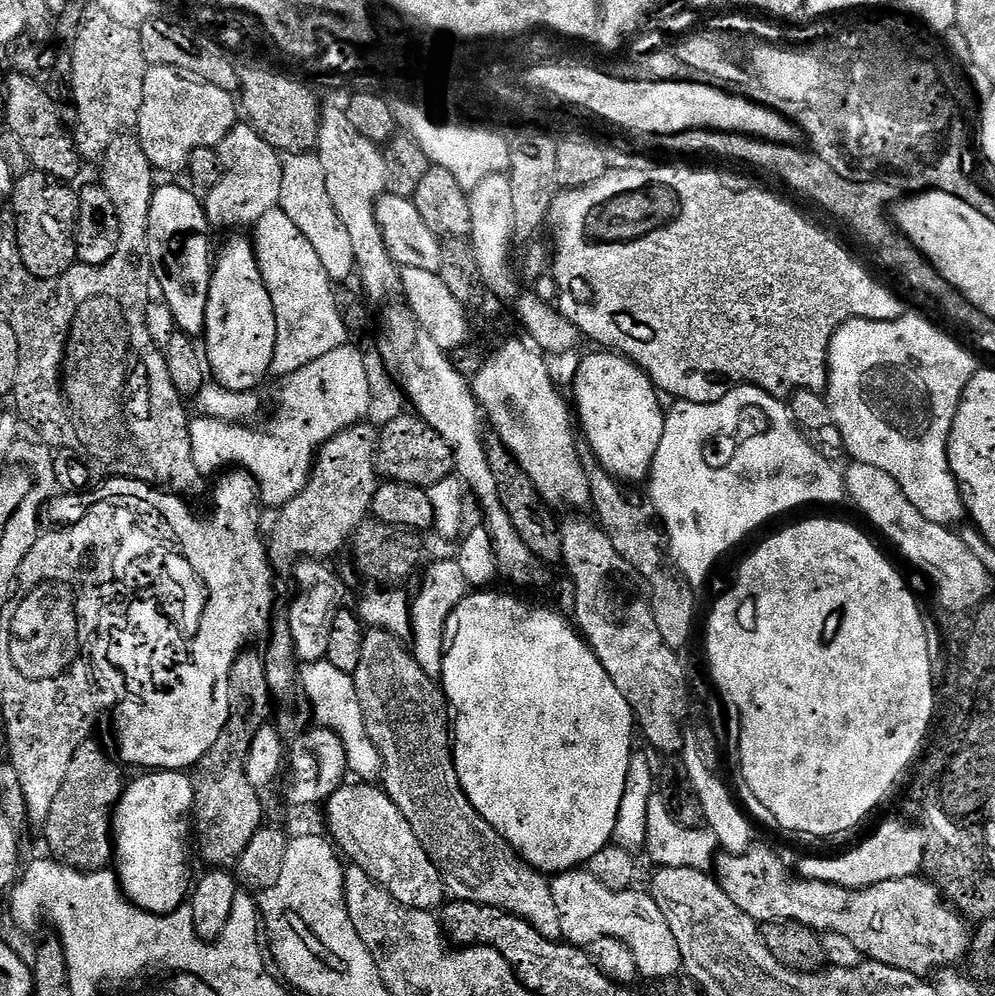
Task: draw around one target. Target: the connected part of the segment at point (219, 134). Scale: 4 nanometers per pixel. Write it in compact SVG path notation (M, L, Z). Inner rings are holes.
M149 67L142 86L142 110L134 125L140 138L142 150L146 150L146 158L150 158L153 169L160 172L181 172L188 167L188 159L192 152L199 148L216 148L230 134L230 130L238 123L238 100L235 95L222 90L213 84L205 84L203 80L189 78L175 68Z

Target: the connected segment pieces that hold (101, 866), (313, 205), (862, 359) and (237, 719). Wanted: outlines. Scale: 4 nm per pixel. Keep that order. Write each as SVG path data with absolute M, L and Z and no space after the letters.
M89 738L82 746L78 746L74 759L70 762L66 779L62 781L58 795L54 797L54 802L50 805L50 818L46 818L46 822L42 825L44 840L48 843L47 855L59 864L65 864L79 872L103 872L113 863L112 814L116 811L116 803L119 802L126 787L123 772L125 769L115 759L112 761L104 753L103 746L95 744L94 741L95 739Z
M290 152L283 157L282 166L282 198L280 209L302 230L306 242L314 246L314 254L318 254L318 262L322 262L322 270L326 270L333 282L348 282L356 272L354 245L350 242L350 234L334 210L334 202L330 202L330 193L326 190L326 173L322 170L319 155L312 152Z
M905 314L896 320L848 320L834 333L828 347L826 399L838 430L842 430L845 453L857 464L875 466L890 474L902 494L918 506L918 514L930 518L930 522L956 526L966 516L960 484L950 470L948 439L962 394L977 371L975 358L924 316Z
M245 650L237 657L229 678L229 720L225 728L218 735L218 740L210 746L205 756L195 764L191 773L194 786L194 844L200 847L200 856L216 870L224 870L235 865L242 850L250 846L250 838L265 823L264 804L260 801L261 793L250 782L246 774L246 762L250 754L250 746L254 746L254 738L258 738L258 730L262 730L269 723L274 712L272 692L266 682L264 658L259 651Z

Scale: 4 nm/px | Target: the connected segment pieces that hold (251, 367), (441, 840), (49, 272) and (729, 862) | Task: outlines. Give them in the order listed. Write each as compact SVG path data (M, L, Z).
M236 234L232 241L225 246L224 249L219 249L218 259L215 261L212 270L212 281L210 282L210 294L208 295L208 301L206 302L206 322L204 323L204 334L202 337L202 348L206 353L206 364L210 369L211 375L214 377L215 383L219 384L221 388L230 390L231 392L256 392L259 389L259 384L264 379L269 379L272 371L272 359L274 358L274 342L276 341L276 315L274 314L274 302L270 302L270 294L266 290L266 286L262 282L262 274L260 273L260 267L256 261L256 249L253 241L248 240L247 235Z
M379 630L365 631L364 641L362 642L362 659L358 662L358 670L354 674L356 689L358 690L358 706L362 706L362 718L366 726L366 734L370 738L370 742L374 742L374 746L380 752L380 757L384 760L384 770L382 773L382 787L384 791L387 792L388 796L394 802L394 806L398 806L398 810L402 810L406 822L410 822L410 830L414 830L414 834L418 834L418 842L422 842L426 854L431 858L432 863L435 864L441 876L444 877L445 889L447 889L455 899L469 900L475 904L485 904L486 906L501 908L510 914L514 914L518 918L522 918L526 922L530 922L530 926L534 926L534 930L538 930L538 934L542 934L551 940L560 940L558 906L554 906L554 894L552 893L549 877L545 875L545 873L537 872L536 869L531 868L531 866L504 841L502 834L498 834L498 830L494 830L494 826L490 826L490 822L486 822L486 818L482 818L482 814L478 814L478 810L474 810L470 798L466 798L466 794L458 782L456 763L452 757L454 732L450 727L450 705L444 698L441 685L437 683L435 679L428 677L426 673L423 672L422 666L419 665L413 653L409 651L407 647L404 649L400 644L403 643L388 632Z
M35 170L17 179L12 186L10 211L16 219L18 250L26 270L39 280L58 278L77 263L76 219L80 198L68 188L71 187L65 181Z
M753 846L737 856L721 851L716 857L714 875L730 902L734 902L738 910L742 910L761 925L773 924L775 920L793 920L821 934L842 934L842 938L847 938L849 942L854 942L854 946L858 946L861 957L877 964L912 972L921 978L937 970L959 965L959 960L961 963L968 954L969 921L940 895L940 889L931 880L920 874L882 882L869 888L843 888L837 884L805 880L796 874L791 876L778 853Z

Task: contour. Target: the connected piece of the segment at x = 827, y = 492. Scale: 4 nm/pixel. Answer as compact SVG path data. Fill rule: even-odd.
M737 384L718 402L699 404L689 400L676 400L673 408L667 409L662 430L662 442L658 442L658 454L654 454L652 470L648 474L646 487L652 495L651 507L662 525L670 559L679 575L689 584L699 586L708 580L712 567L731 550L740 544L755 528L763 526L767 520L788 512L791 508L800 508L803 504L840 504L846 500L844 478L841 469L833 461L822 458L810 442L792 422L789 409L783 399L763 392L753 384ZM747 408L757 408L765 412L776 425L744 440L736 448L736 453L721 468L715 468L704 457L704 447L723 430L739 418L740 412Z

